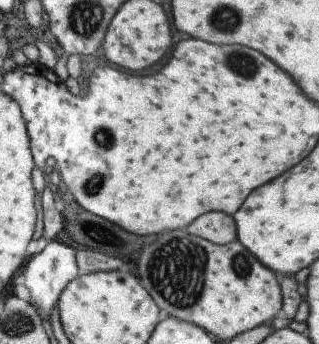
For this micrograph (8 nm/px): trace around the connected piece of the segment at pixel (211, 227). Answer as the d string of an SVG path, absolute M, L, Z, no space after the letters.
M220 212L200 215L185 228L185 231L189 235L217 245L225 245L237 240L233 218Z

